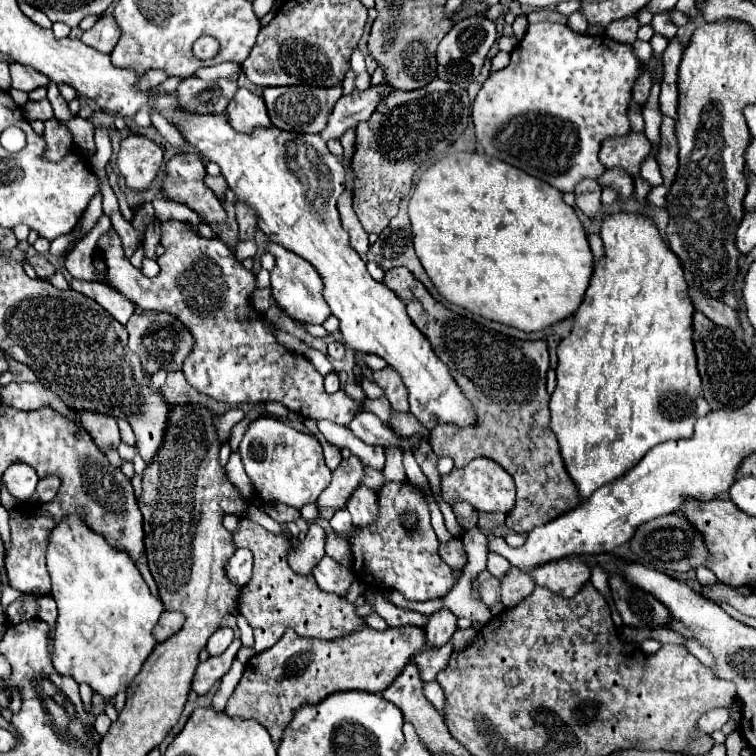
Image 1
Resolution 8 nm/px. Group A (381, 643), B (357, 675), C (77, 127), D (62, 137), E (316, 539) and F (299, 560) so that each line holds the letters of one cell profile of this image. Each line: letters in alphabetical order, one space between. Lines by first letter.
A B
C
D
E F

